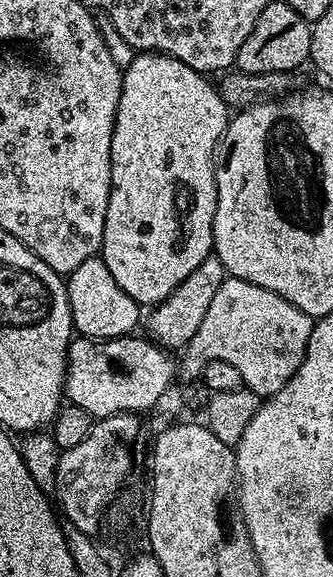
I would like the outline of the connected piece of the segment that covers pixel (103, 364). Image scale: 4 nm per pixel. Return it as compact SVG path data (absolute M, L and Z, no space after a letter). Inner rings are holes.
M74 337L69 343L64 397L83 408L94 420L116 414L136 415L137 410L152 411L159 396L174 385L178 363L166 347L158 346L148 337L137 337Z

